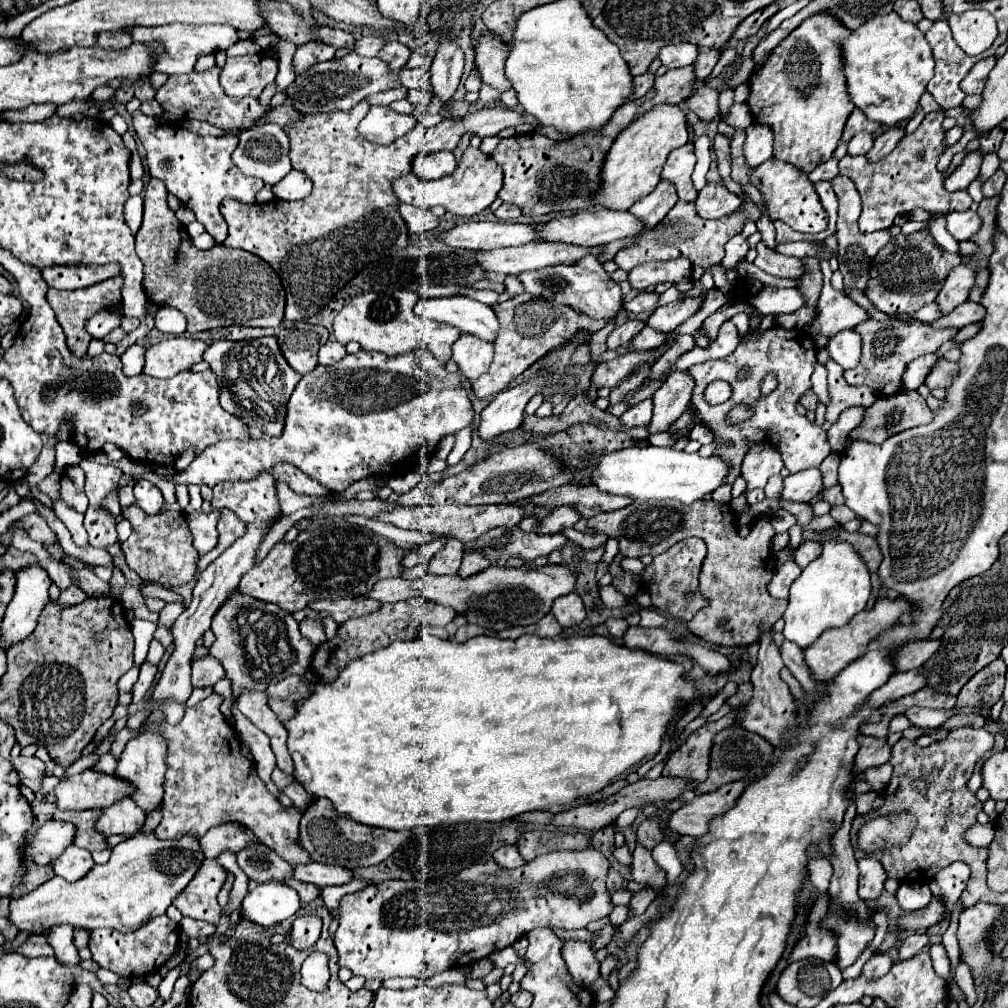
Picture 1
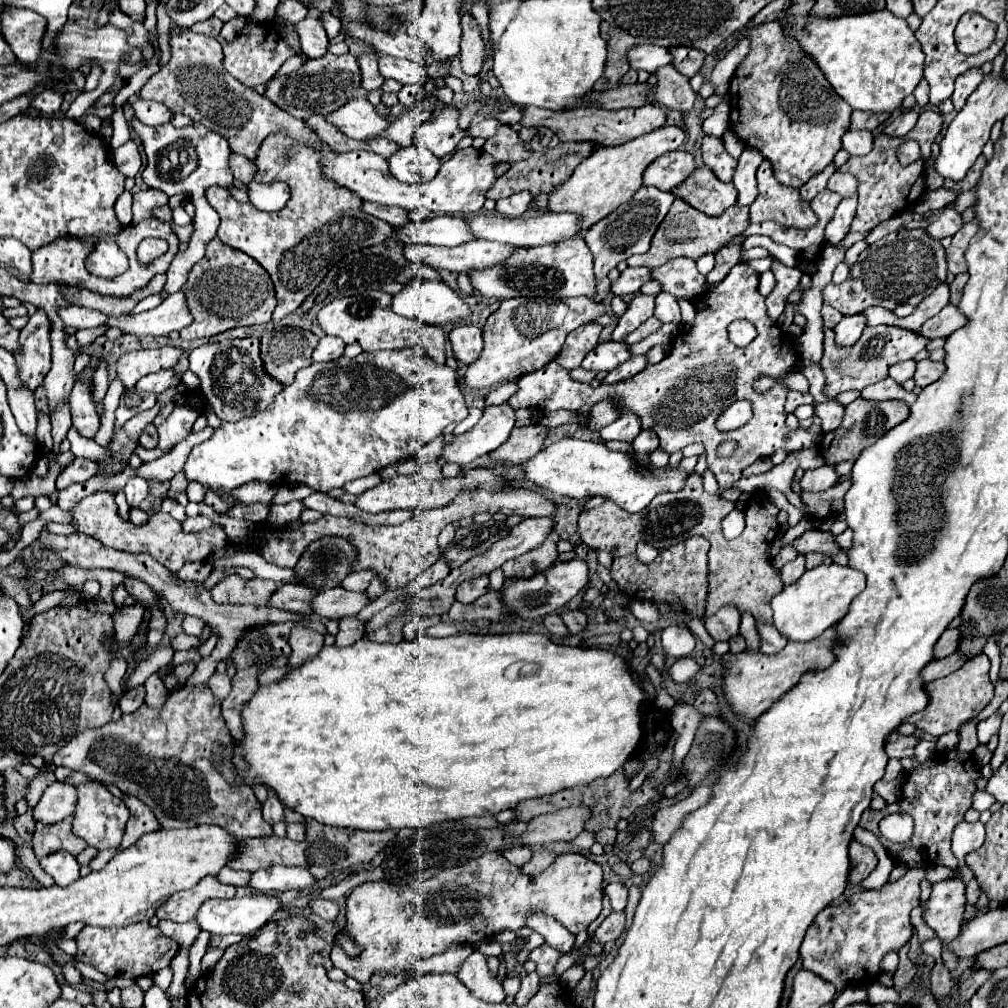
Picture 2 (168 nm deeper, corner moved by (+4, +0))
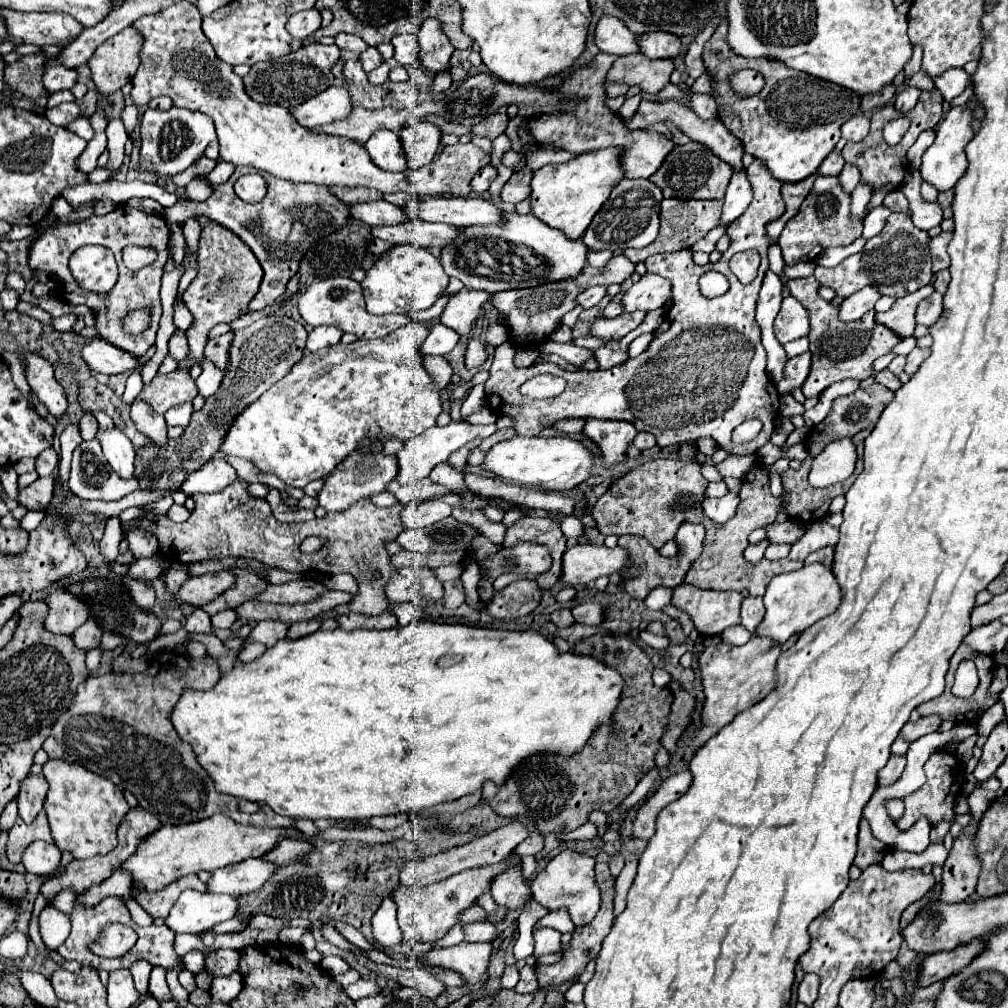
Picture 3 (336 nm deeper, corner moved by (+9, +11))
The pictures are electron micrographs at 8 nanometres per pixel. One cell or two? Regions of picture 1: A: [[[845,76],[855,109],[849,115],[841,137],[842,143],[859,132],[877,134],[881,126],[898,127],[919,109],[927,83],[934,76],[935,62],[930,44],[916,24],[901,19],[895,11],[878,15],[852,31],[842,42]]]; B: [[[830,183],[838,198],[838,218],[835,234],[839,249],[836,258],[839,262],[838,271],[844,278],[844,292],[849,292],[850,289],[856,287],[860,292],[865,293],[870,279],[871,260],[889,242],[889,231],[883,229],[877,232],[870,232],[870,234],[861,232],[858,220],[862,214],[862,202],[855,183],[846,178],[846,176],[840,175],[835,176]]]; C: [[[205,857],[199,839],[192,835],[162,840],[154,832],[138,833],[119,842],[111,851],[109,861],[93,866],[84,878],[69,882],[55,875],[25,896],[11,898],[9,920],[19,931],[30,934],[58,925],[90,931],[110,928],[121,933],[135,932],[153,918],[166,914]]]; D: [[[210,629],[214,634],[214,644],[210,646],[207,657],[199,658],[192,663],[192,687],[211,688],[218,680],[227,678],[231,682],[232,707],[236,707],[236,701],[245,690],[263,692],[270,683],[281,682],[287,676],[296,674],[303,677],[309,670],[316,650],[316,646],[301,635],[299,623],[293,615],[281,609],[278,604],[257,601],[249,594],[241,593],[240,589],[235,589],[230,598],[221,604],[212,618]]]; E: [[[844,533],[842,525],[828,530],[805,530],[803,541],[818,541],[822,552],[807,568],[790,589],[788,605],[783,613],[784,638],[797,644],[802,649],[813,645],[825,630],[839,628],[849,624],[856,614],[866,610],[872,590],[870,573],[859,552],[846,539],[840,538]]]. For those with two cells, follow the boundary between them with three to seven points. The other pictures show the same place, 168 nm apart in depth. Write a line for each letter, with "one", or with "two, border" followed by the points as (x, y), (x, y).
A: two, border (856, 108), (859, 108), (869, 119), (877, 121), (881, 125)
B: one
C: one
D: two, border (209, 655), (212, 655), (221, 664), (224, 670), (224, 677)
E: one

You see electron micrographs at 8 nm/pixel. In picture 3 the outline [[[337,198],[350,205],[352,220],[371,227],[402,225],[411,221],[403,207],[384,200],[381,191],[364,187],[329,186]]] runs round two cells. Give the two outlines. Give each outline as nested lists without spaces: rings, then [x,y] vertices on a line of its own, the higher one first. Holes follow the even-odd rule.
[[[329,186],[329,189],[331,189],[332,193],[335,193],[337,198],[341,198],[343,203],[349,205],[384,200],[382,192],[376,191],[376,189],[344,186]]]
[[[386,200],[357,203],[350,205],[352,220],[364,222],[371,227],[383,225],[402,225],[411,221],[403,207],[393,205]]]

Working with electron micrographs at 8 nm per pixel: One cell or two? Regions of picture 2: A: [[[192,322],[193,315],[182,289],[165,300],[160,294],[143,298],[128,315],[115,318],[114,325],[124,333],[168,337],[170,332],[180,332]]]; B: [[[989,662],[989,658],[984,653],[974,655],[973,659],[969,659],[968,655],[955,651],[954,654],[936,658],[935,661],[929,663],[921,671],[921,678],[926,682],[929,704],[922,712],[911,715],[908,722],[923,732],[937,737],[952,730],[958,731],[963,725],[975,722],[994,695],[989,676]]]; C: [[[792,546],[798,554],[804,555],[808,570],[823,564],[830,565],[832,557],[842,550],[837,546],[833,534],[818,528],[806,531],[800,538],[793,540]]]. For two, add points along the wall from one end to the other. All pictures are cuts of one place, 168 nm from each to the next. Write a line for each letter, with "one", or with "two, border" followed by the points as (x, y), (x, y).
A: two, border (162, 301), (154, 307), (128, 315)
B: two, border (970, 660), (966, 661), (955, 671), (926, 683)
C: two, border (804, 555), (808, 552), (819, 552), (831, 557)

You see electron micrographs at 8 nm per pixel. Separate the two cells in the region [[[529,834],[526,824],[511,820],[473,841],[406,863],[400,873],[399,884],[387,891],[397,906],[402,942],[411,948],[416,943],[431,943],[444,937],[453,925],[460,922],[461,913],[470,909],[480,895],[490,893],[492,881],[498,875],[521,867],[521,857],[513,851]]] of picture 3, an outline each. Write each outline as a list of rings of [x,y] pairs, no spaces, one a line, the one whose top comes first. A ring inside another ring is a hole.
[[[511,820],[507,825],[473,839],[465,844],[454,847],[441,853],[432,854],[420,860],[412,860],[404,865],[400,873],[399,882],[407,886],[425,886],[429,883],[438,882],[449,876],[471,869],[471,867],[479,867],[486,865],[494,865],[503,861],[507,855],[510,855],[524,839],[529,837],[529,829],[526,824],[520,820]]]
[[[512,852],[500,863],[471,867],[429,885],[407,886],[399,882],[395,887],[388,889],[389,897],[397,906],[397,921],[403,935],[402,942],[411,948],[416,943],[431,943],[441,939],[453,925],[460,922],[460,914],[470,909],[480,895],[490,893],[492,881],[498,875],[515,867],[521,867],[521,857]]]

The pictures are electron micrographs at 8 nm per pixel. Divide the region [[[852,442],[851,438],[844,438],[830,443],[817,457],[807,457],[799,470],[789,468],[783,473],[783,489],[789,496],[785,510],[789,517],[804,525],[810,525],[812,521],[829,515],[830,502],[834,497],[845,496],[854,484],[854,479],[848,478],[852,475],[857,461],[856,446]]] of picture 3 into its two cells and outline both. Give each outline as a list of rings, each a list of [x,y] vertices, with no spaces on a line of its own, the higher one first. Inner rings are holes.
[[[851,438],[839,439],[828,444],[820,455],[811,458],[808,481],[812,487],[828,487],[829,485],[846,481],[852,475],[857,461],[856,446],[852,442]]]
[[[811,456],[807,457],[801,466],[799,470],[789,468],[781,476],[784,492],[789,496],[785,510],[789,517],[799,520],[804,525],[810,525],[812,521],[829,515],[832,499],[840,495],[845,496],[854,484],[854,479],[846,479],[824,488],[812,487],[808,481]]]

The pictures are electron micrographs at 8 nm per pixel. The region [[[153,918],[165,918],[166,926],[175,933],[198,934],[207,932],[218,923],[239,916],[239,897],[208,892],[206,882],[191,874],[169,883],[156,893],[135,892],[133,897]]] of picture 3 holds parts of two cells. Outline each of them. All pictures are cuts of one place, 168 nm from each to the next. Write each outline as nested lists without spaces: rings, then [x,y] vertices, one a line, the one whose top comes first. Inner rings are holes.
[[[191,874],[180,877],[180,879],[169,883],[156,893],[135,892],[134,899],[141,905],[144,910],[153,918],[165,918],[170,914],[173,904],[176,904],[180,894],[185,889],[194,889],[196,891],[208,892],[206,882],[202,882],[198,875]]]
[[[185,889],[173,904],[170,914],[165,917],[166,926],[170,927],[175,933],[198,934],[207,932],[218,923],[228,921],[232,917],[239,916],[239,897],[227,894],[212,892],[201,892],[194,889]]]

